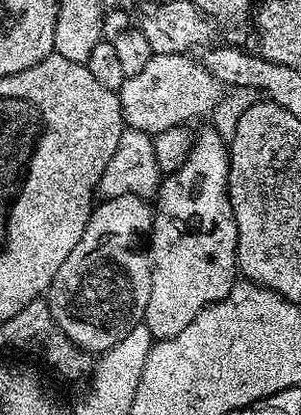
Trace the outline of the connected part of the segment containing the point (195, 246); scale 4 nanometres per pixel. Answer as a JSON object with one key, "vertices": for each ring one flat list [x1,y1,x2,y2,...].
{"vertices":[[207,128,207,130,202,130,199,134,195,133,193,135,191,148,184,162,180,164,174,174,165,175,158,184,158,193,152,202,154,222,150,226,148,235,148,253,150,255,150,271,152,272,152,292,148,296,148,308,146,309,144,319,144,323,154,340,174,338,176,332,184,332,184,328,188,328,188,324,192,324,192,320,196,320,196,316,201,310,208,308,214,302,224,300,224,296,228,296,228,292,234,286,236,281,236,267,238,264,238,229,236,228,236,216,232,212,232,204,230,203,229,185,230,151,228,149,228,142,222,139,213,128]]}

